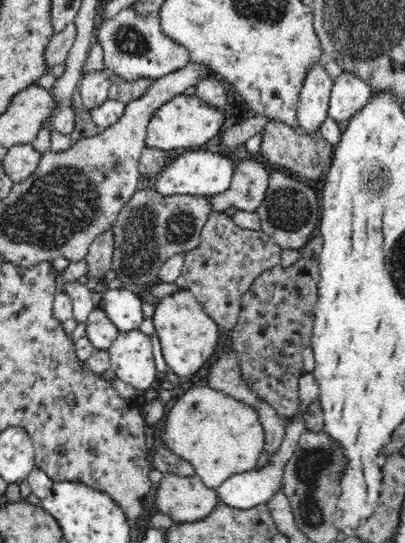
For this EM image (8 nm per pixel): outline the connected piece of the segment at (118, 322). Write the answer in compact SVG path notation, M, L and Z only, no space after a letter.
M114 289L103 293L103 311L119 332L136 330L142 322L142 302L130 289Z

